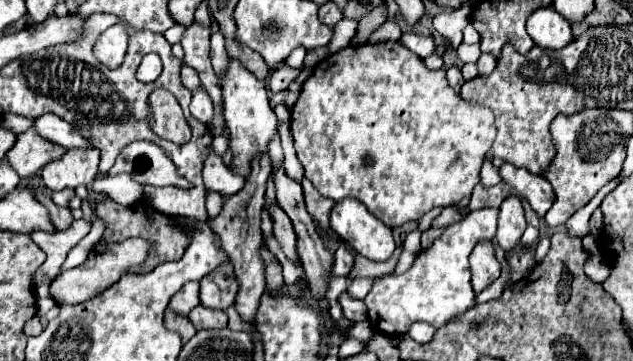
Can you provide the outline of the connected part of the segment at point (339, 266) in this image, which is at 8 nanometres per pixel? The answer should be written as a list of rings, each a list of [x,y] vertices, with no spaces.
[[[341,243],[339,249],[337,249],[335,255],[333,255],[333,273],[347,277],[349,271],[351,271],[351,267],[353,267],[353,261],[355,261],[353,251],[349,251],[347,245]]]

